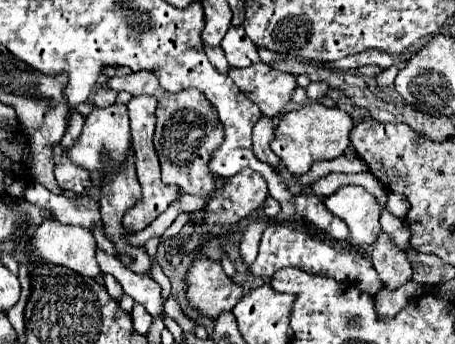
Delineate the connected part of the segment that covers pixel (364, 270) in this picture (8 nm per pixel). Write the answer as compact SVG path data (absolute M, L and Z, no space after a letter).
M267 225L259 243L259 255L249 271L253 277L271 277L275 271L283 267L299 267L307 273L333 277L335 281L353 281L353 285L357 285L361 291L367 291L373 295L379 291L379 275L373 269L371 259L353 257L351 253L335 251L333 247L321 245L319 241L307 237L301 229L291 225Z

